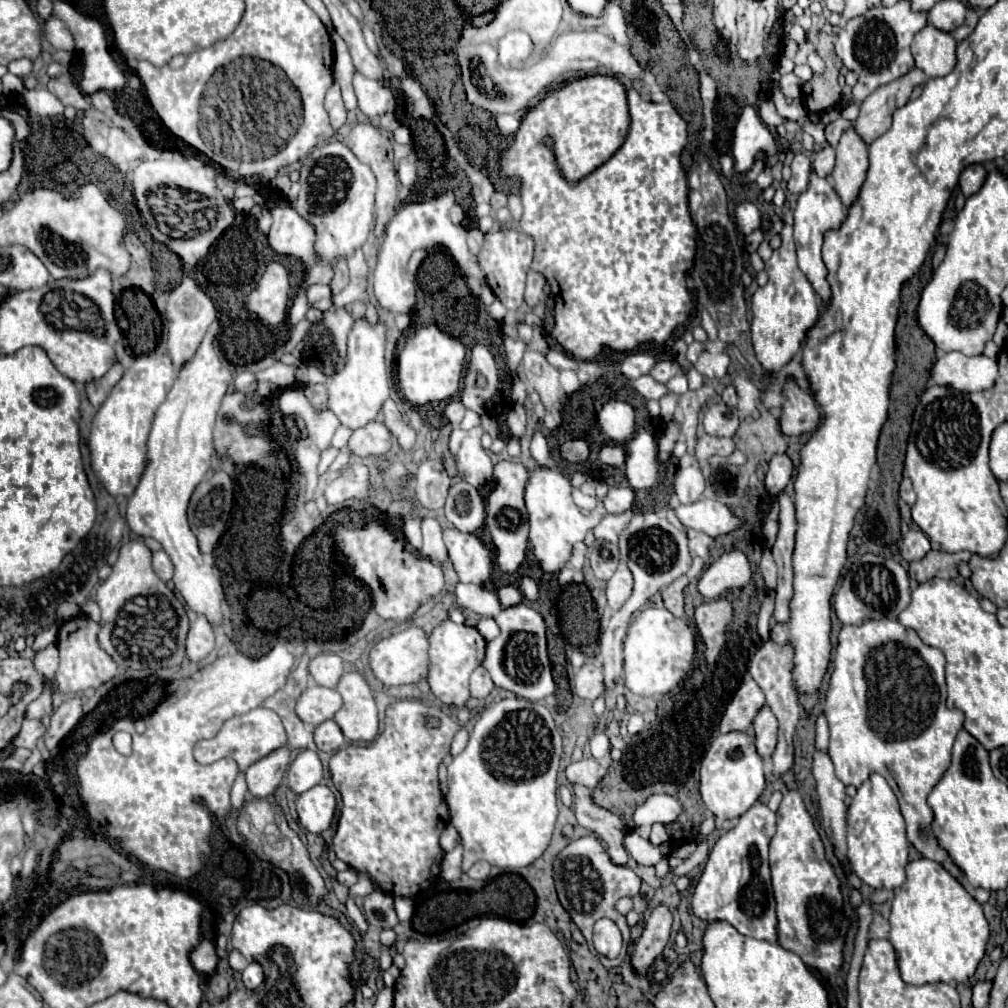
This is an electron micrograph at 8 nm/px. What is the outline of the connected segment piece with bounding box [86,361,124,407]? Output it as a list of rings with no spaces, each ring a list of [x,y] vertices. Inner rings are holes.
[[[114,361],[112,369],[104,377],[92,379],[92,381],[86,383],[86,395],[88,395],[88,399],[90,399],[90,403],[94,407],[98,407],[102,403],[102,399],[106,399],[106,395],[110,393],[110,387],[114,387],[114,383],[118,383],[118,379],[122,377],[122,373],[124,373],[122,363]]]

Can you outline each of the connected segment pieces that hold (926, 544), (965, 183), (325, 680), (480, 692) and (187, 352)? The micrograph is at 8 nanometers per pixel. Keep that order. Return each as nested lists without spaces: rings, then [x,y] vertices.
[[[910,529],[910,531],[902,537],[900,555],[902,555],[906,561],[918,561],[918,559],[922,559],[928,551],[930,551],[930,541],[928,541],[928,537],[926,537],[922,531]]]
[[[968,165],[962,175],[960,175],[960,189],[966,197],[974,195],[974,191],[978,191],[978,187],[982,187],[986,179],[986,169],[984,165]]]
[[[322,653],[310,661],[310,675],[322,687],[336,687],[344,673],[344,661],[336,653]]]
[[[478,667],[470,677],[470,695],[476,699],[486,699],[494,689],[494,683],[484,667]]]
[[[184,275],[184,281],[180,283],[180,287],[170,293],[166,315],[170,319],[168,353],[172,357],[174,367],[182,369],[194,357],[194,353],[196,353],[196,349],[198,349],[204,333],[208,331],[210,323],[216,319],[216,309],[214,309],[214,303],[210,301],[210,297],[204,291],[200,291],[200,287],[196,285],[196,281],[190,279],[188,275]]]

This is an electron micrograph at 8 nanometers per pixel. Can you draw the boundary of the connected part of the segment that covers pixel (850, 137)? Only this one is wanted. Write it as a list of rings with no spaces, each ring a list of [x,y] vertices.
[[[850,127],[836,147],[836,165],[830,175],[834,191],[844,207],[852,207],[860,195],[860,187],[868,171],[868,147]]]

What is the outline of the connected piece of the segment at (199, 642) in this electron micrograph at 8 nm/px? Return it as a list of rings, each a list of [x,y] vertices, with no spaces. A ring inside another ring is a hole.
[[[198,617],[192,621],[188,639],[186,639],[186,655],[190,661],[202,661],[214,651],[214,629],[206,621],[206,617]]]

